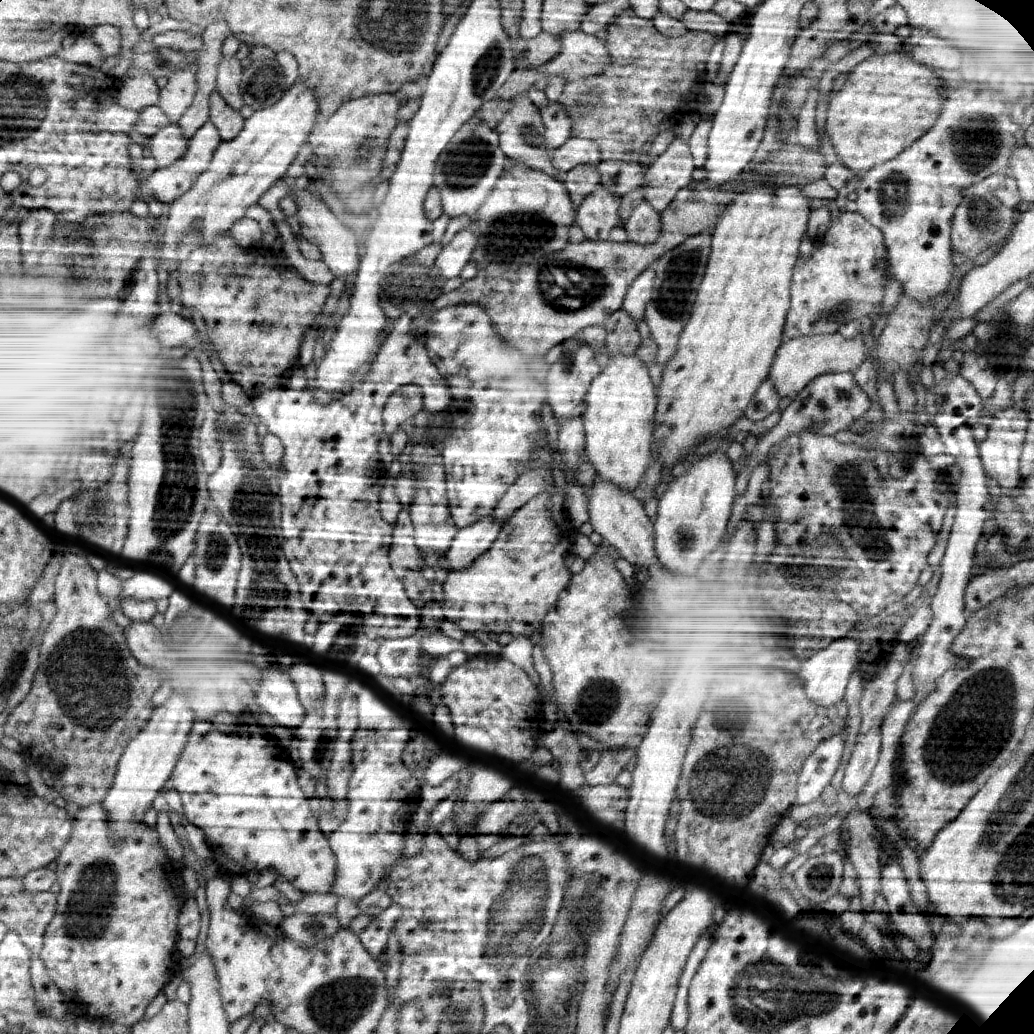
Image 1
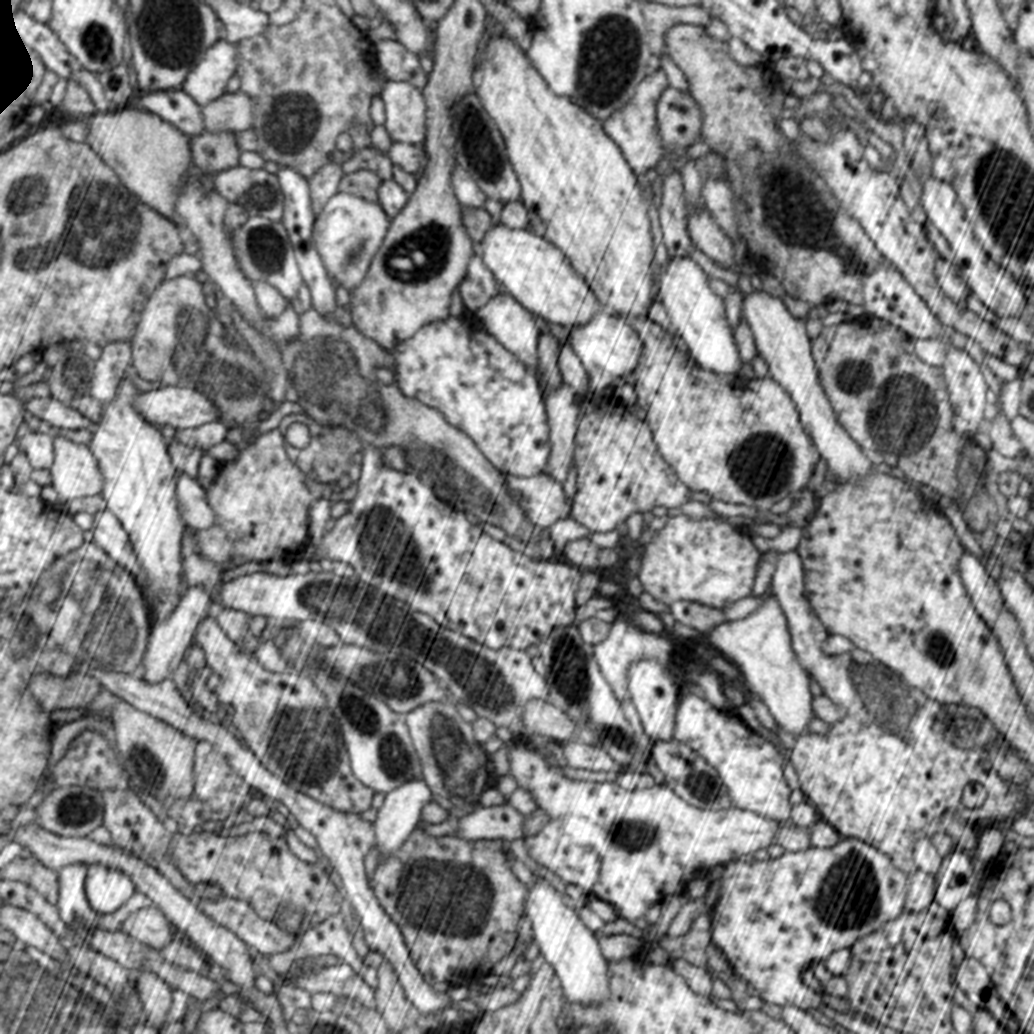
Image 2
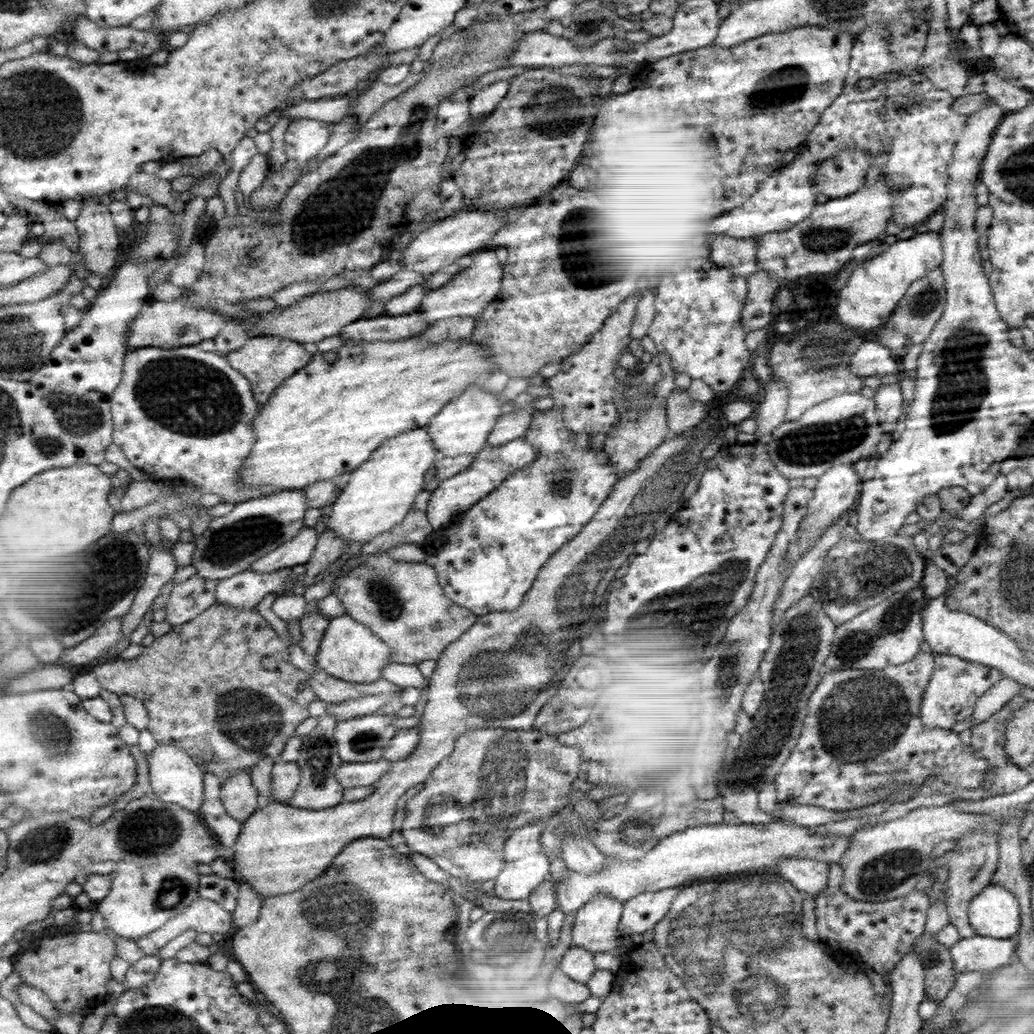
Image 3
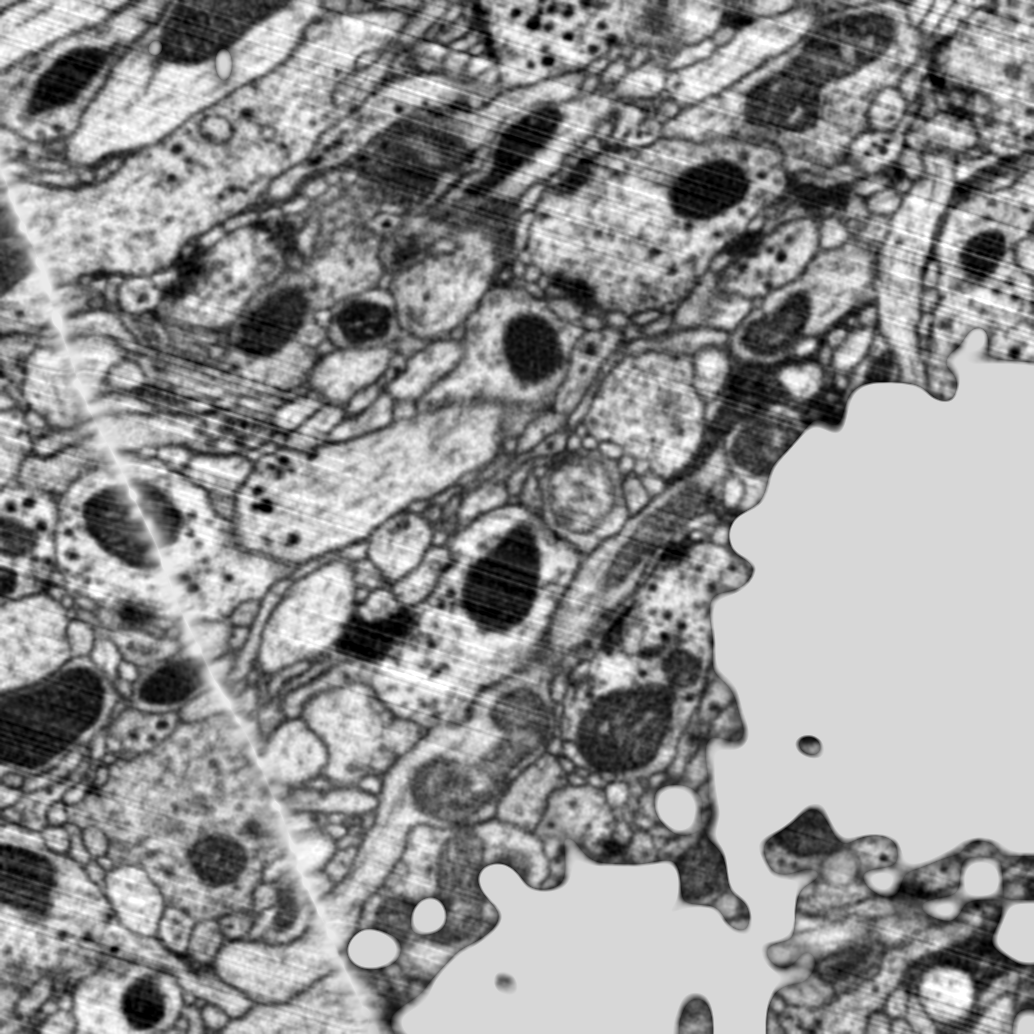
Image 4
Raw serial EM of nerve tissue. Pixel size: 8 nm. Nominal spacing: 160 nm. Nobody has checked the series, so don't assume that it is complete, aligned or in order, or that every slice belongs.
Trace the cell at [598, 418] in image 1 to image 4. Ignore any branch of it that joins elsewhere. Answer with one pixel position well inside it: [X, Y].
[311, 618]

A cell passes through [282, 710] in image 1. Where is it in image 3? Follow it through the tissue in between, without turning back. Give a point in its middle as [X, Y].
[889, 398]

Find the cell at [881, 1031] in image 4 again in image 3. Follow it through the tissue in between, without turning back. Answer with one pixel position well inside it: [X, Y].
[908, 977]

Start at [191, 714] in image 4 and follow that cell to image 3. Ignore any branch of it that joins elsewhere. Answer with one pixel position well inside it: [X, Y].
[294, 555]

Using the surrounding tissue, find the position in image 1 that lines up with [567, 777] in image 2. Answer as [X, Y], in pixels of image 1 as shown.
[262, 699]

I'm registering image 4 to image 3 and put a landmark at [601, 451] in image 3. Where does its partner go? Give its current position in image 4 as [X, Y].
[550, 550]

